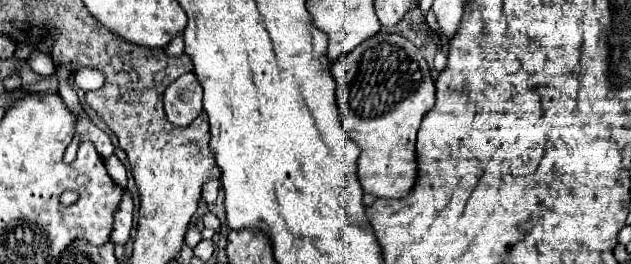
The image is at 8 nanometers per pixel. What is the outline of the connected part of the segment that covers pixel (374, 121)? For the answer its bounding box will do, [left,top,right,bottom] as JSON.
[333,33,435,199]

